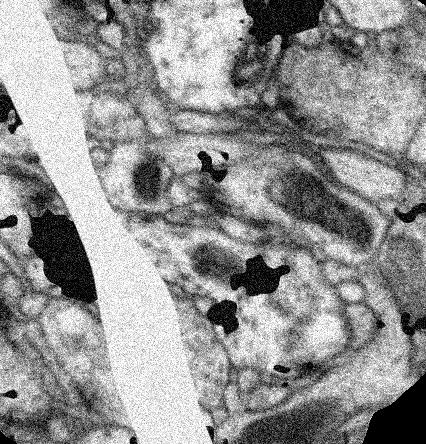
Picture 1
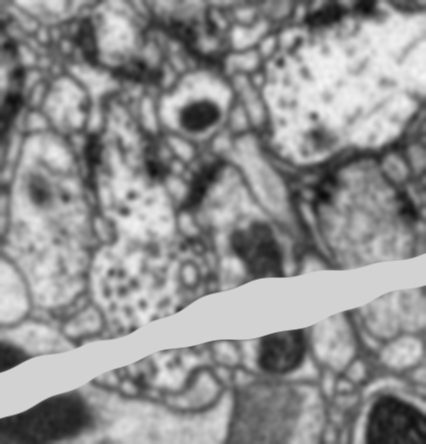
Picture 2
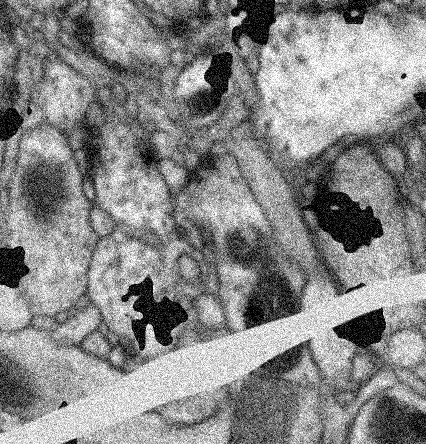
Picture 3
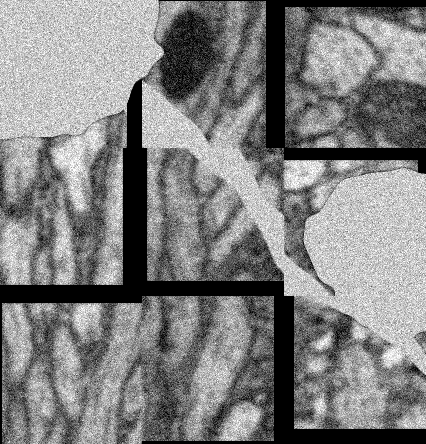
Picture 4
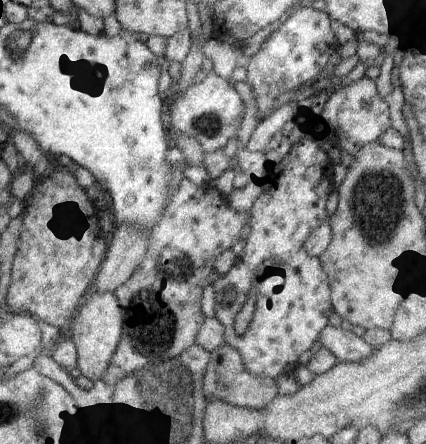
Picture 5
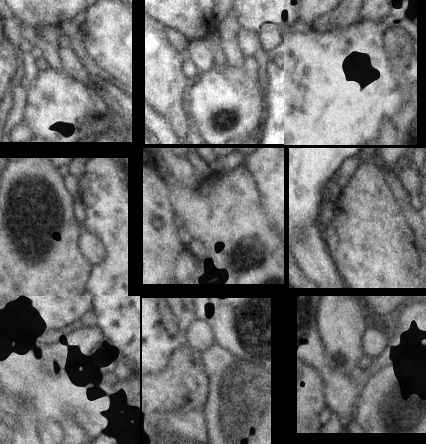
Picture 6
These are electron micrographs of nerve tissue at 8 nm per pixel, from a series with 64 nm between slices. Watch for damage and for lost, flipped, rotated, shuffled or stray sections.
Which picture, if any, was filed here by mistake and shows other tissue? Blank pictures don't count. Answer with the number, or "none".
4

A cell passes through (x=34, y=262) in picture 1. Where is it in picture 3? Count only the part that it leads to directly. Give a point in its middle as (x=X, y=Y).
(x=65, y=96)

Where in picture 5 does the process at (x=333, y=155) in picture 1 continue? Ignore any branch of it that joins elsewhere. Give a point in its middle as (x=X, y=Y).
(x=95, y=331)

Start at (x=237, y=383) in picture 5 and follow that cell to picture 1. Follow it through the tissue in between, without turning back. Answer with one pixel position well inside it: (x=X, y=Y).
(x=365, y=322)

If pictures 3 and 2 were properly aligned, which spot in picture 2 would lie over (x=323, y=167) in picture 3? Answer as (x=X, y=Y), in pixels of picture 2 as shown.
(x=326, y=176)

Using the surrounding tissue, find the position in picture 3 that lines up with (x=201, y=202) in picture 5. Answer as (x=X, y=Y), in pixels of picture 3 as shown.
(x=216, y=177)

